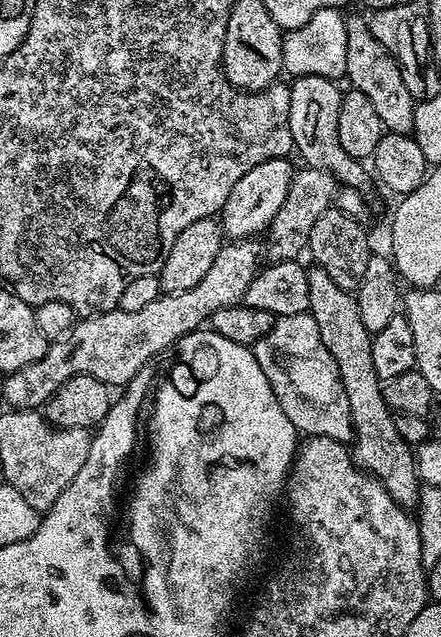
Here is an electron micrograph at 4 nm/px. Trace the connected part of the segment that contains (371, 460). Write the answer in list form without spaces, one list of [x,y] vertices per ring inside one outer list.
[[[314,265],[307,267],[309,277],[309,313],[317,321],[317,333],[321,333],[321,345],[329,349],[339,370],[343,392],[349,405],[353,428],[353,458],[362,471],[374,475],[380,485],[393,497],[393,501],[404,509],[418,504],[421,484],[415,474],[415,452],[402,439],[394,425],[395,415],[383,400],[381,381],[377,369],[373,369],[371,352],[372,332],[365,329],[361,313],[357,313],[354,294],[341,289],[325,273],[325,269]]]

